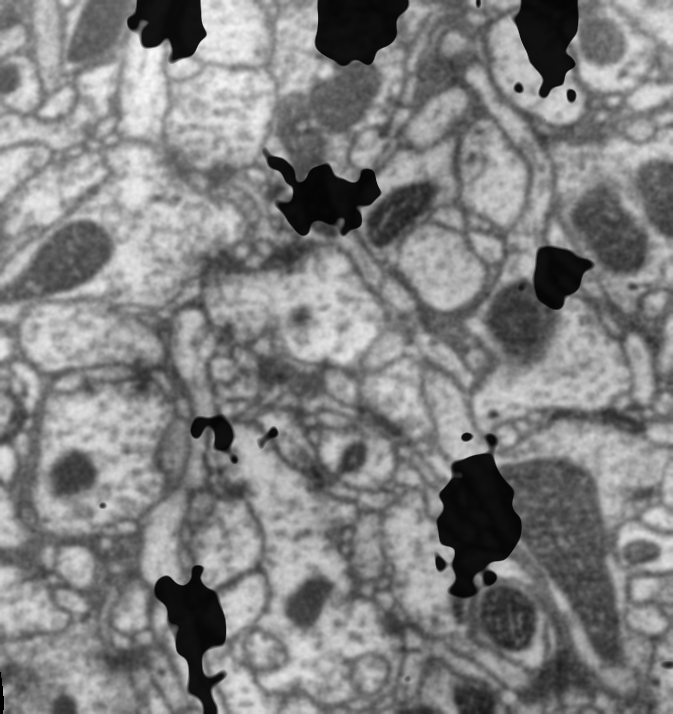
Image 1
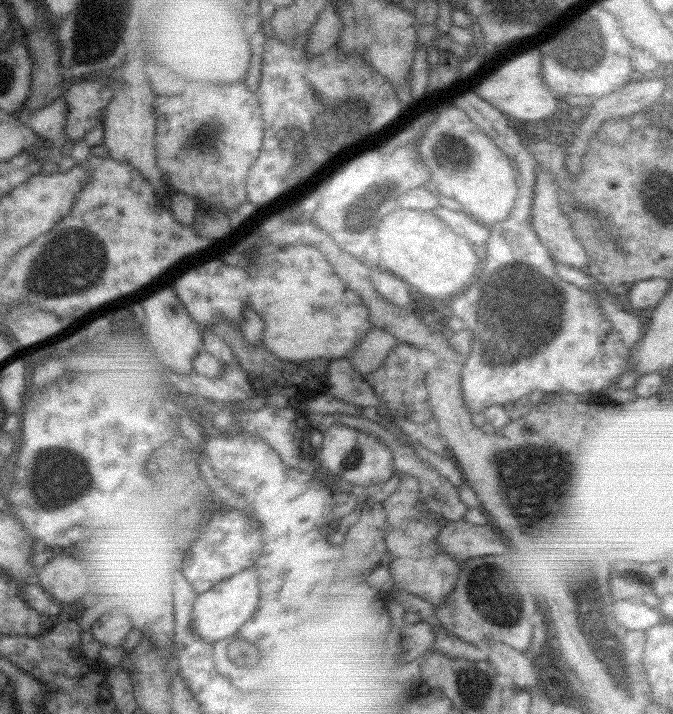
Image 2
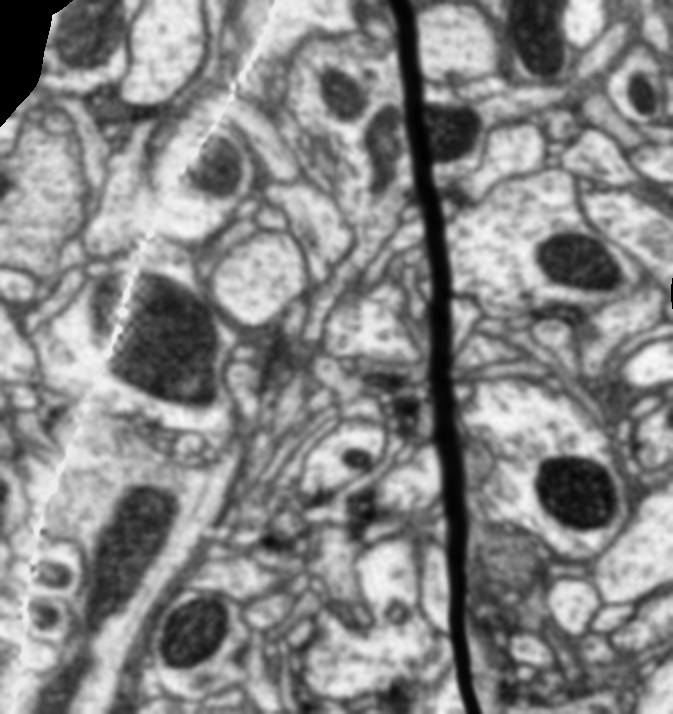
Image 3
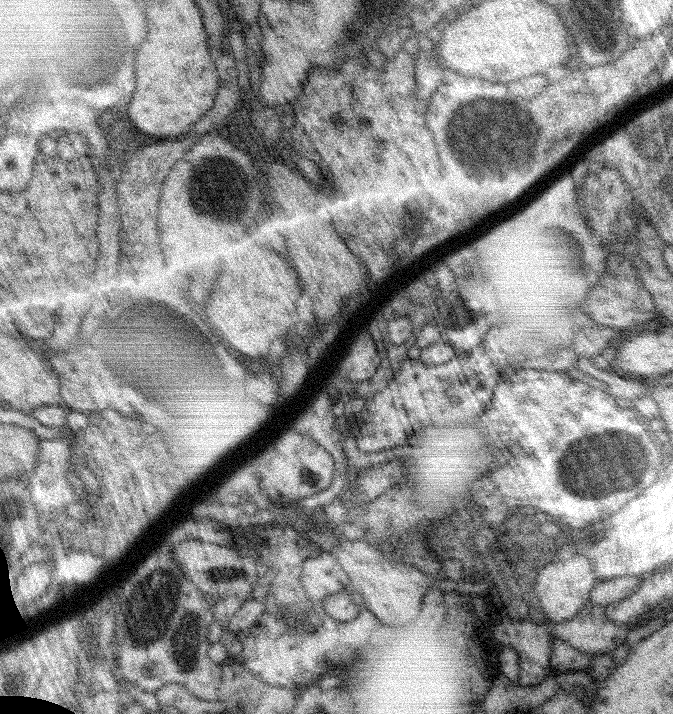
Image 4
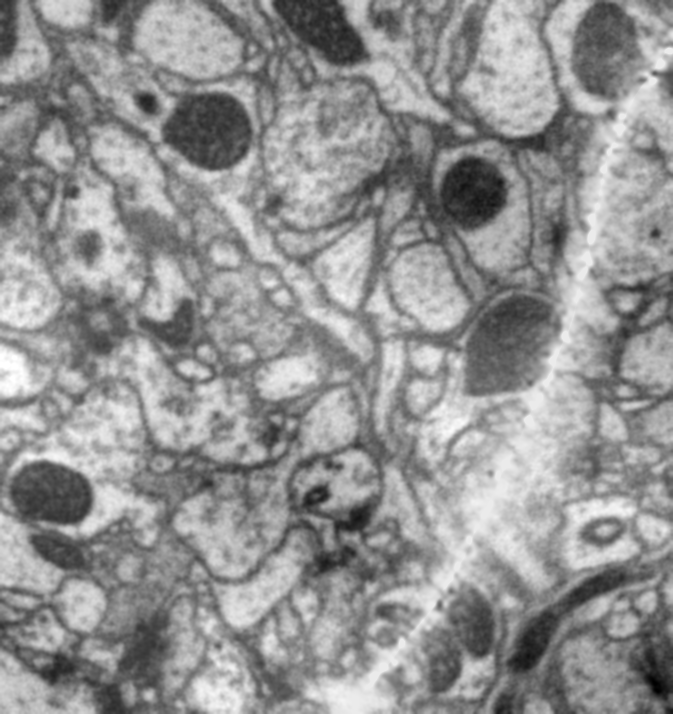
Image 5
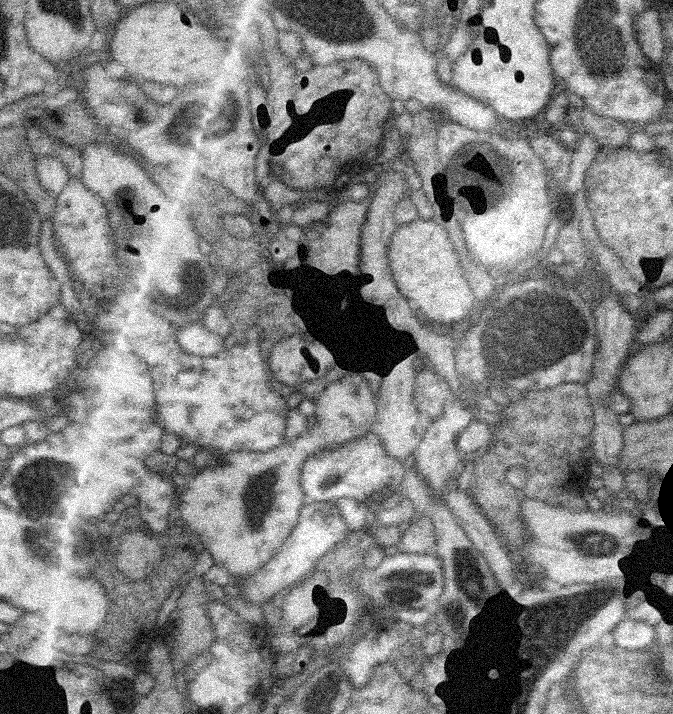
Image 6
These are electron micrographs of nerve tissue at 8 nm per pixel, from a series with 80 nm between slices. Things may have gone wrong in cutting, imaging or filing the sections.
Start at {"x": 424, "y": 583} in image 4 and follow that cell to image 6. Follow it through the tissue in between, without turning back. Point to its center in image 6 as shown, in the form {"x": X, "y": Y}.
{"x": 320, "y": 527}

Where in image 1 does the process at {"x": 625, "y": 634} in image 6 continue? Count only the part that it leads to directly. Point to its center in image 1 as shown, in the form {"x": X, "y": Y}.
{"x": 649, "y": 619}

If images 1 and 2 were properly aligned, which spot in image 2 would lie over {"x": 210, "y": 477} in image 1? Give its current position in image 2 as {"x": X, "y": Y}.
{"x": 212, "y": 485}

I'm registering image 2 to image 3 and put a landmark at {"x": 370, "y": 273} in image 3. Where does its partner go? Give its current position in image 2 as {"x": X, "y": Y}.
{"x": 288, "y": 263}

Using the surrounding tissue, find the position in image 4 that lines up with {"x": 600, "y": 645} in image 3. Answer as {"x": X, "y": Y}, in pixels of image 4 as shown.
{"x": 584, "y": 620}

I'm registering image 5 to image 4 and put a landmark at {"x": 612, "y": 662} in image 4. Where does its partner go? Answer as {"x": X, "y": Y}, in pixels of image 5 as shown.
{"x": 29, "y": 661}

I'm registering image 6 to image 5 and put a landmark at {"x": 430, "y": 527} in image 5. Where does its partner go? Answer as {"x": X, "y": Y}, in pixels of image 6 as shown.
{"x": 449, "y": 503}

